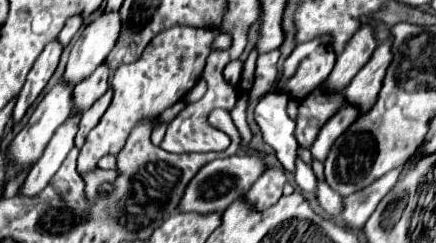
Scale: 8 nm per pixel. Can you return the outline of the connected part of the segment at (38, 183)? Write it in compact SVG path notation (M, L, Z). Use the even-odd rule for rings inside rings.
M71 113L69 119L55 131L55 135L47 143L43 155L31 167L25 183L21 185L23 195L27 195L27 197L37 195L39 191L43 191L47 187L49 179L57 173L57 169L65 161L67 153L73 149L73 139L75 139L75 131L79 127L79 119L81 119L81 113Z

